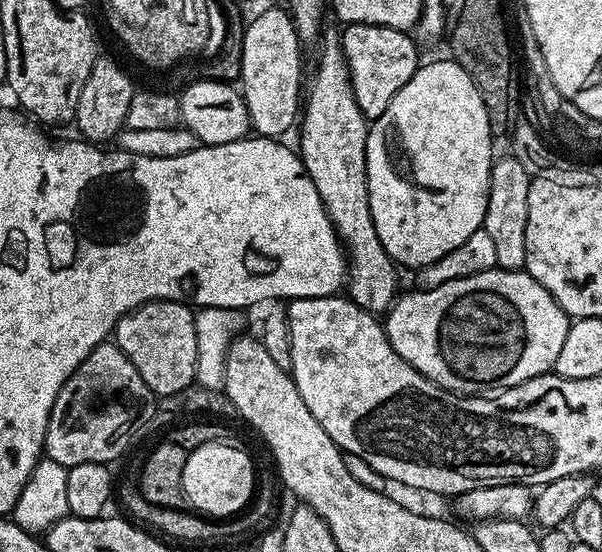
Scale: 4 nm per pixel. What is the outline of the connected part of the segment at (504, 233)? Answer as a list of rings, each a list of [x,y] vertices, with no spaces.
[[[513,154],[506,155],[503,157],[495,158],[494,168],[490,170],[490,184],[488,185],[488,209],[486,210],[486,216],[482,222],[482,226],[488,233],[488,237],[492,237],[492,241],[496,248],[496,261],[498,262],[498,267],[503,271],[520,271],[526,266],[526,226],[528,225],[528,189],[530,188],[530,180],[532,178],[531,172],[526,172],[528,170],[527,164],[520,162]]]

